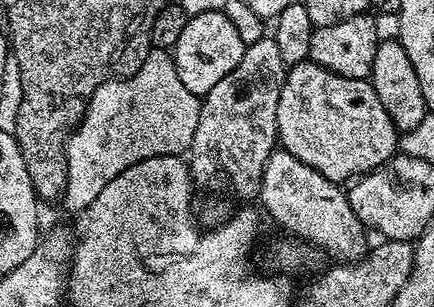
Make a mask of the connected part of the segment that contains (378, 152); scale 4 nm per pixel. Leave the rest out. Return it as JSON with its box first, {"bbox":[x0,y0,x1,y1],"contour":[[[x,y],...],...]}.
{"bbox":[277,59,399,183],"contour":[[[308,59],[301,65],[292,66],[285,74],[283,91],[279,91],[277,140],[280,148],[295,155],[295,159],[336,183],[349,183],[372,173],[380,165],[387,164],[399,149],[399,132],[369,79],[360,81],[335,75]]]}

